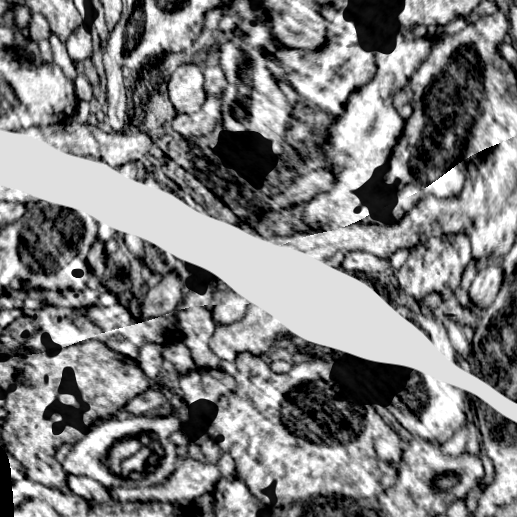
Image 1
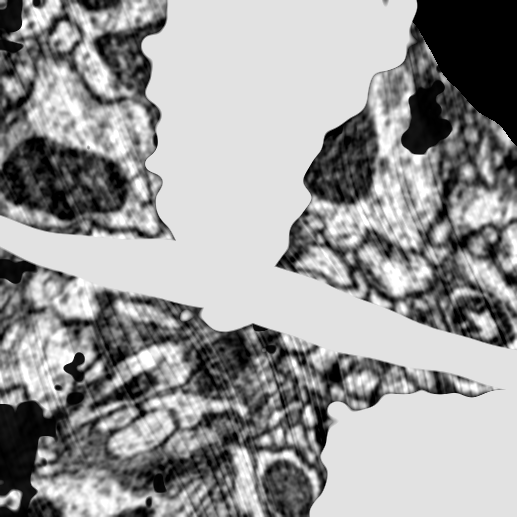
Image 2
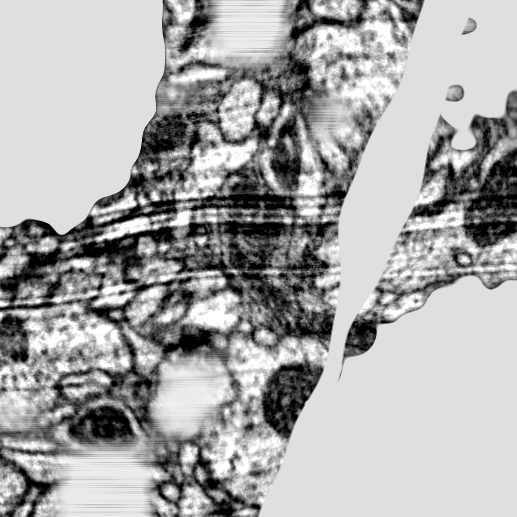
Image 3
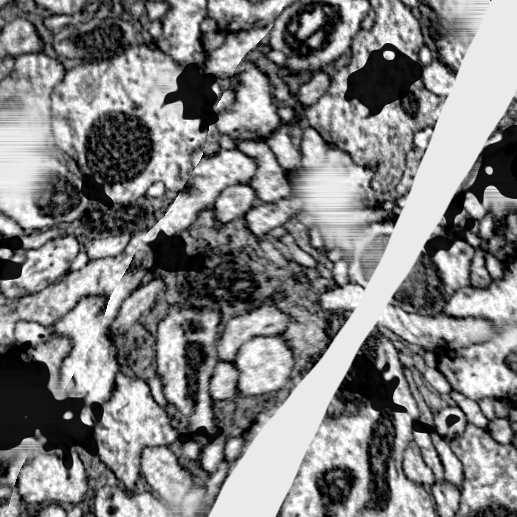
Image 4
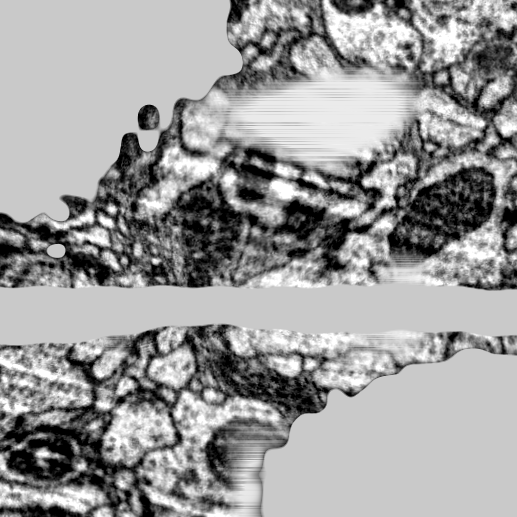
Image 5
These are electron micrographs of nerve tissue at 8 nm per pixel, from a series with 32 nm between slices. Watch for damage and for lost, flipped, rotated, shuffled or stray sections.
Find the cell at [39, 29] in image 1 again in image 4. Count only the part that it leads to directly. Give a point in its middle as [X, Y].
[499, 429]

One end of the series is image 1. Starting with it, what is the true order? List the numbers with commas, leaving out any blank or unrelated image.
1, 4, 2, 5, 3

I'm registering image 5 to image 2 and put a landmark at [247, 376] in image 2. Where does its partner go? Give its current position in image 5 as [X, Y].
[176, 236]

